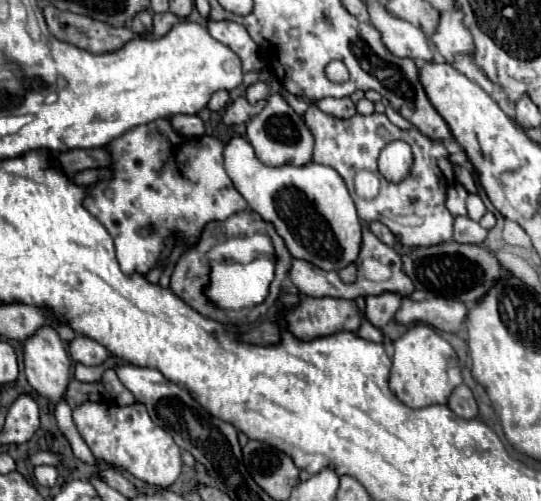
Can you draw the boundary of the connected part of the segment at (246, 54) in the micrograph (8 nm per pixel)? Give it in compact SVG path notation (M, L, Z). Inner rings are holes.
M207 19L207 31L227 47L231 47L243 63L243 71L261 69L263 61L257 53L255 41L249 37L247 29L235 21L211 21Z

